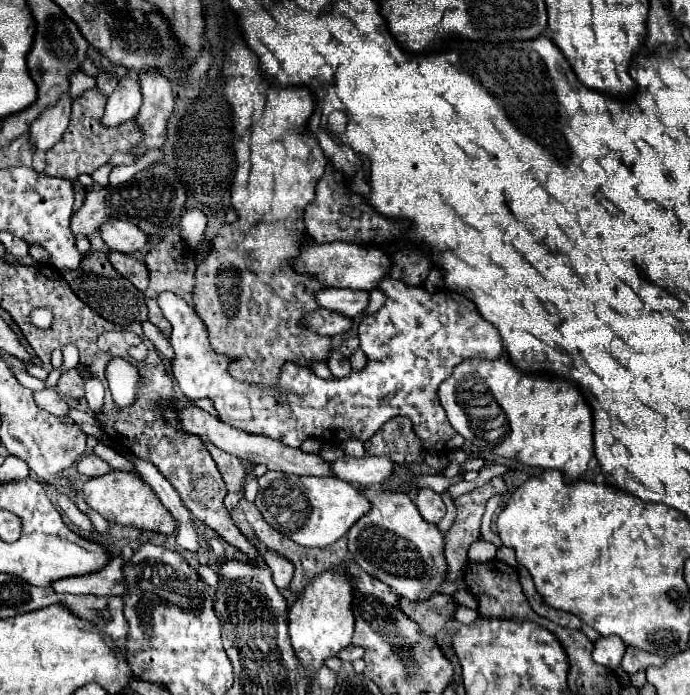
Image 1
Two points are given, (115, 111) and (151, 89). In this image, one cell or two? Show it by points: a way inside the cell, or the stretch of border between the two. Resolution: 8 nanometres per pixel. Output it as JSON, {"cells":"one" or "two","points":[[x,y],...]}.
{"cells":"two","points":[[133,120],[133,118],[136,117],[136,115],[139,113],[140,107],[143,103],[138,75]]}

